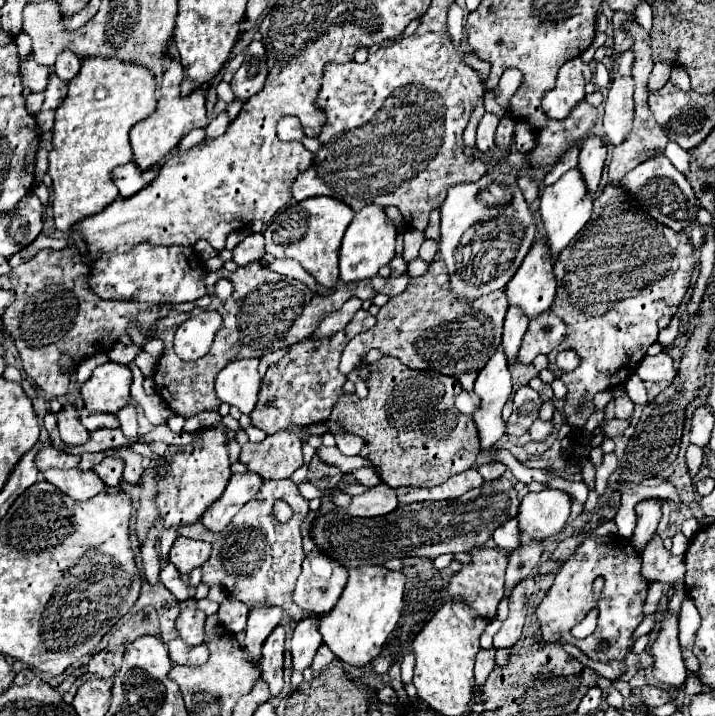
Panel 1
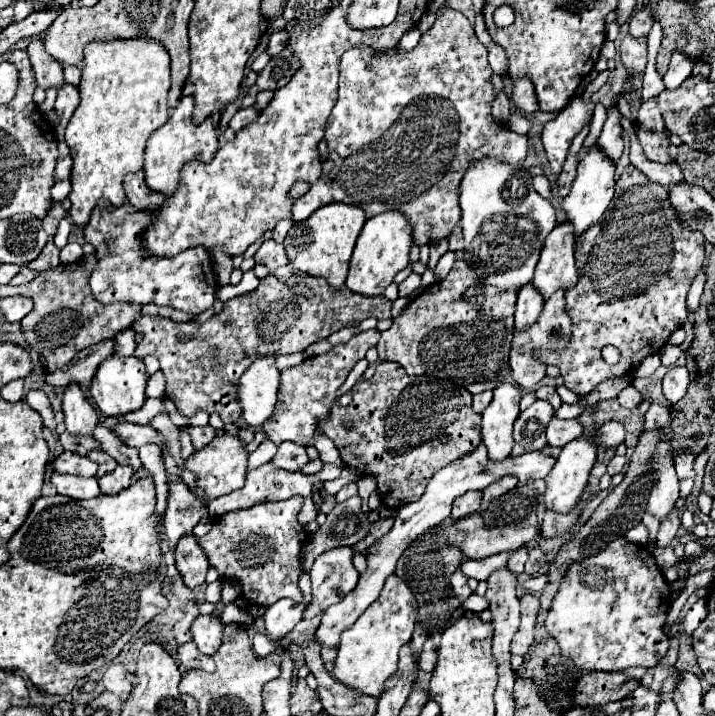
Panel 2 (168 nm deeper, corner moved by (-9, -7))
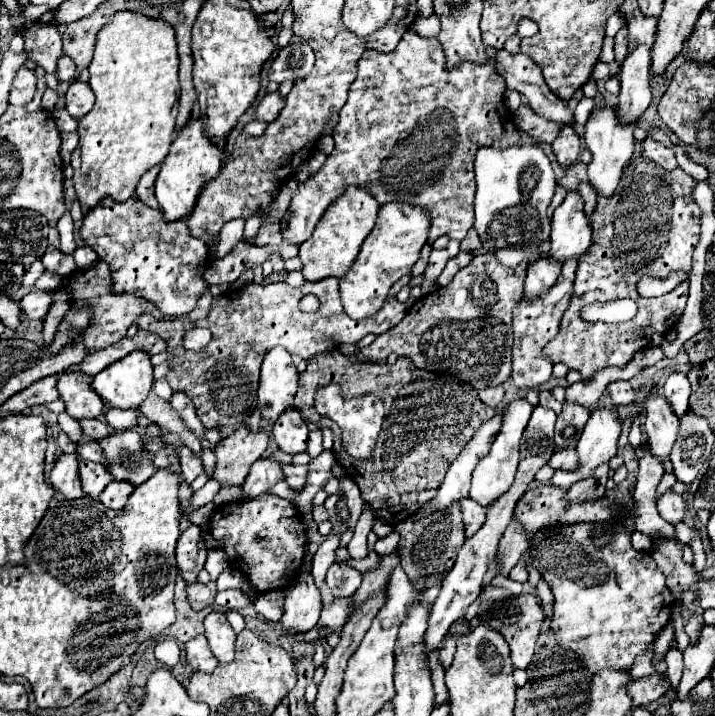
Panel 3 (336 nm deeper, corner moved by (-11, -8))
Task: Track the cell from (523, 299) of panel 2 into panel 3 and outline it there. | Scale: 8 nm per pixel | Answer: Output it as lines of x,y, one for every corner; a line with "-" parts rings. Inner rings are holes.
539,257
535,263
531,263
531,267
527,269
527,277
525,277
525,291
523,297
527,301
537,299
539,295
543,295
545,291
549,291
557,277
559,277
561,265
555,261
549,261
547,257

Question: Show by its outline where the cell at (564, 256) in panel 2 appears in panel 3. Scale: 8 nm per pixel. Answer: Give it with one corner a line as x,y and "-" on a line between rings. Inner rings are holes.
569,191
565,201
555,209
551,219
551,247
549,259
565,263
567,259
581,259
591,245
591,229
583,213
583,201
575,191

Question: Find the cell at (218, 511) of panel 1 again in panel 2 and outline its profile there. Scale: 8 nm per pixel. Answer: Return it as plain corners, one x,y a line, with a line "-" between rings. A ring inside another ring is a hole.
263,464
247,472
247,482
241,490
215,498
207,506
209,516
217,518
229,510
249,508
265,498
287,500
291,496
311,498
311,476
305,476
301,472
287,472
275,468
273,464

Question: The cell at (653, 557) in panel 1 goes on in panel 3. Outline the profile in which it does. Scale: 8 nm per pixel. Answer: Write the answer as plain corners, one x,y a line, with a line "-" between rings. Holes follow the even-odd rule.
671,489
659,497
657,509
659,509
659,515
673,525
683,521
683,517
685,517
685,501
681,495
677,495

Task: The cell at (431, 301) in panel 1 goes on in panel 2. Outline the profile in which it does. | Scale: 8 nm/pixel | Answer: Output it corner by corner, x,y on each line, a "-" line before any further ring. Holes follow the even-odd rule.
459,258
449,272
449,276
427,292
421,292
417,298
409,302
409,306
401,312
401,316
393,318
389,330
381,332
377,342
379,360
391,360
405,368
409,376
429,374
437,378
453,380
465,386
471,394
479,394
485,390
497,388
503,378
509,374
509,348
513,338
513,310
515,310
517,290
501,290
495,286
487,286
479,276
477,270
463,258

